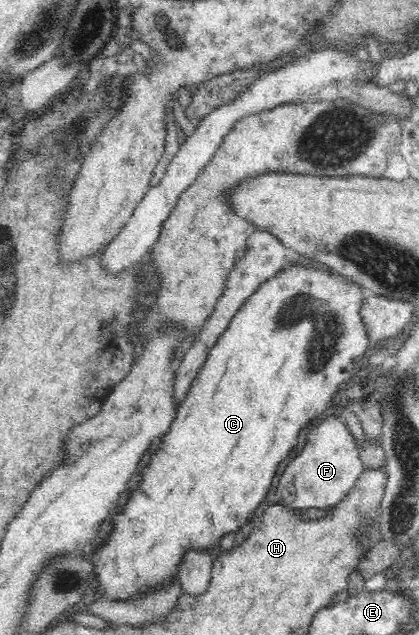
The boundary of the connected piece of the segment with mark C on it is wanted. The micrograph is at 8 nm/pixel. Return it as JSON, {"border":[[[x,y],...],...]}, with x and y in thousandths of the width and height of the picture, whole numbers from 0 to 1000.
{"border":[[[723,414],[704,417],[680,416],[647,439],[628,443],[618,455],[597,465],[556,498],[542,520],[527,528],[513,546],[504,550],[484,578],[465,592],[446,622],[434,628],[422,643],[418,660],[408,665],[399,682],[387,693],[375,712],[356,729],[339,739],[339,754],[322,772],[305,775],[294,786],[301,792],[286,809],[270,814],[267,838],[243,860],[236,860],[220,877],[220,893],[236,915],[232,937],[255,940],[270,946],[303,946],[337,942],[341,934],[363,934],[394,921],[408,921],[425,909],[427,890],[437,874],[451,865],[487,865],[513,872],[523,866],[523,852],[542,839],[573,839],[589,820],[623,791],[637,783],[642,767],[652,764],[656,745],[666,731],[695,713],[709,701],[714,682],[733,672],[759,654],[771,654],[776,644],[792,638],[792,628],[809,613],[809,606],[862,592],[869,587],[864,564],[883,545],[881,529],[862,501],[859,487],[869,468],[864,452],[831,441],[811,430],[780,430],[773,424],[735,420]]]}

